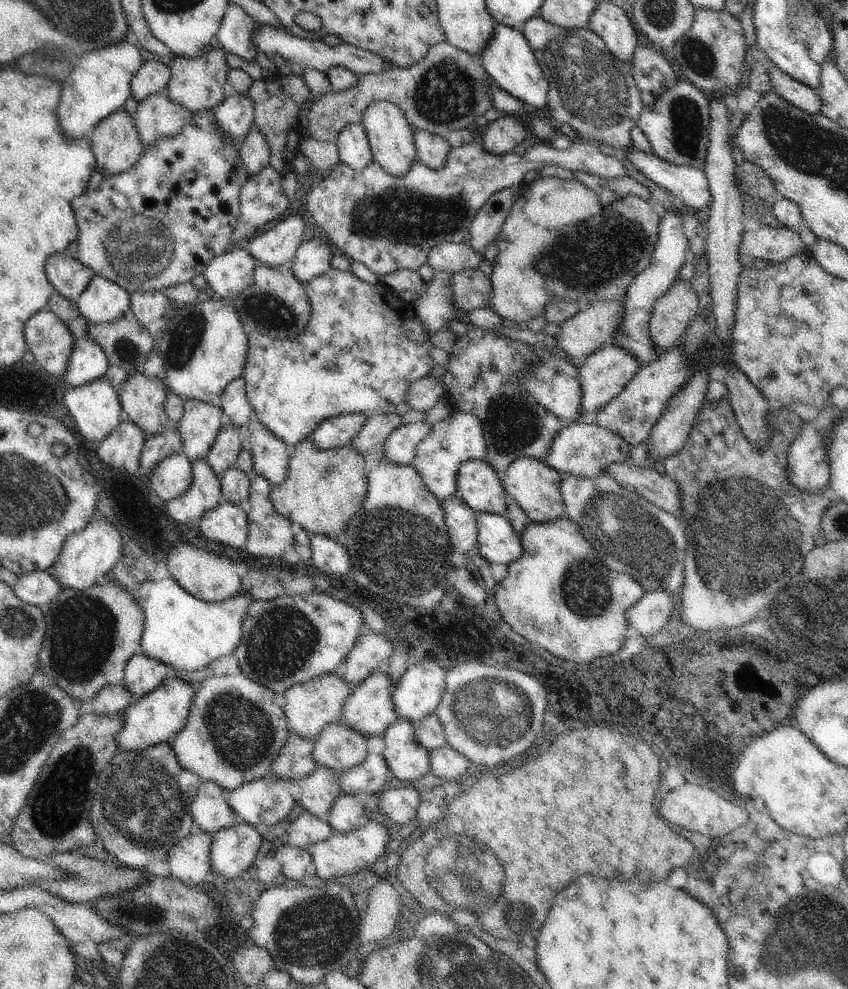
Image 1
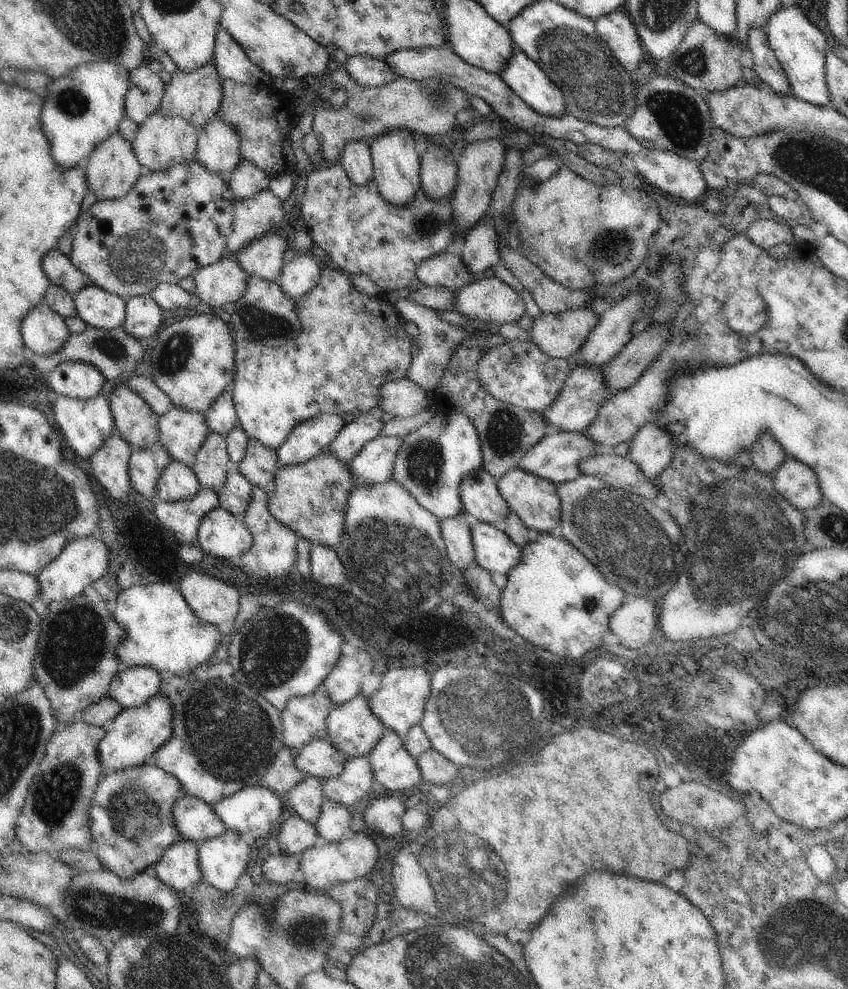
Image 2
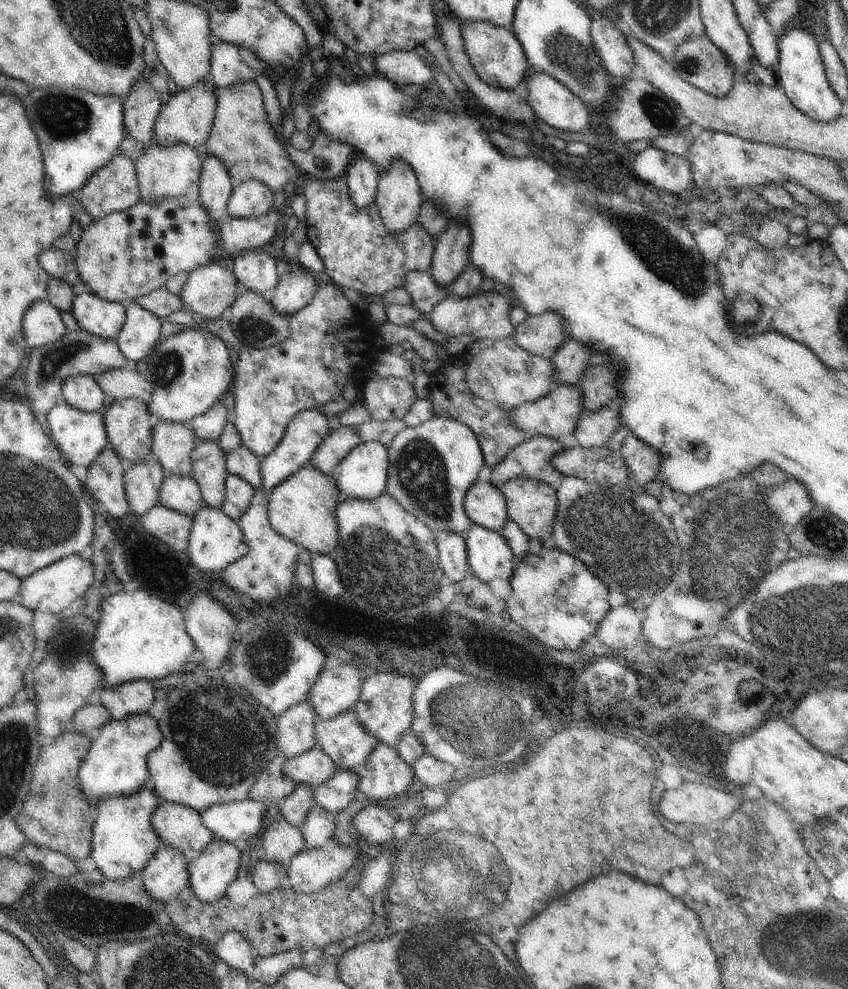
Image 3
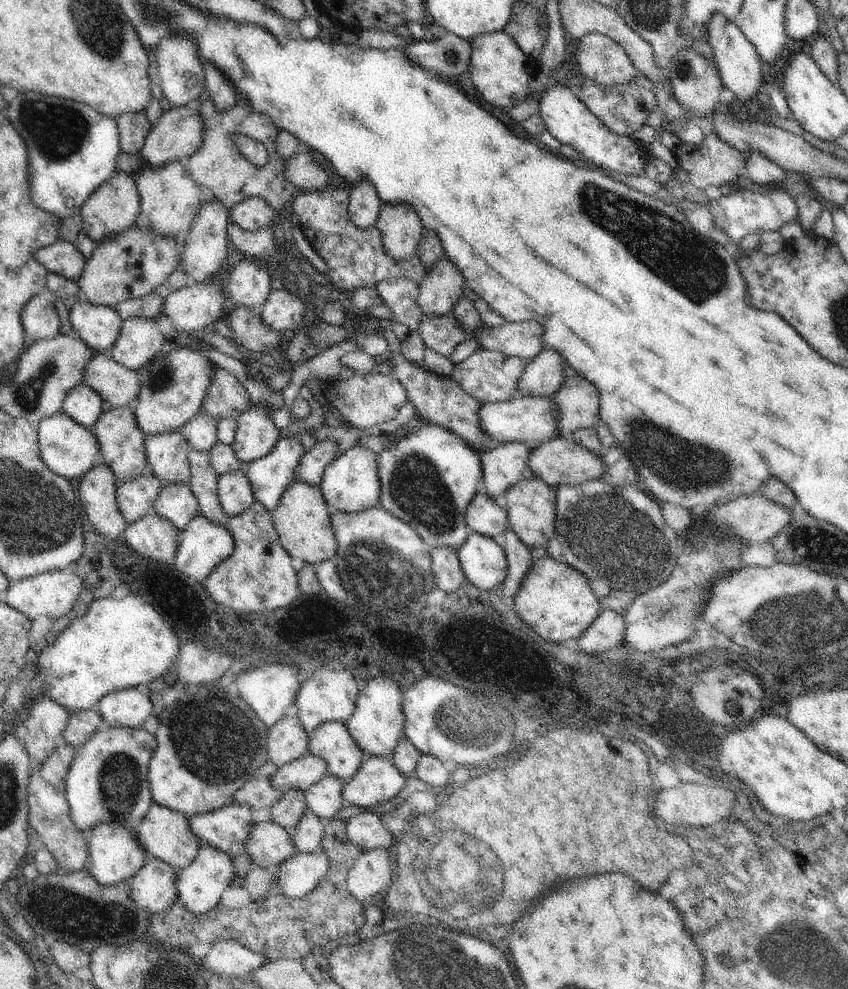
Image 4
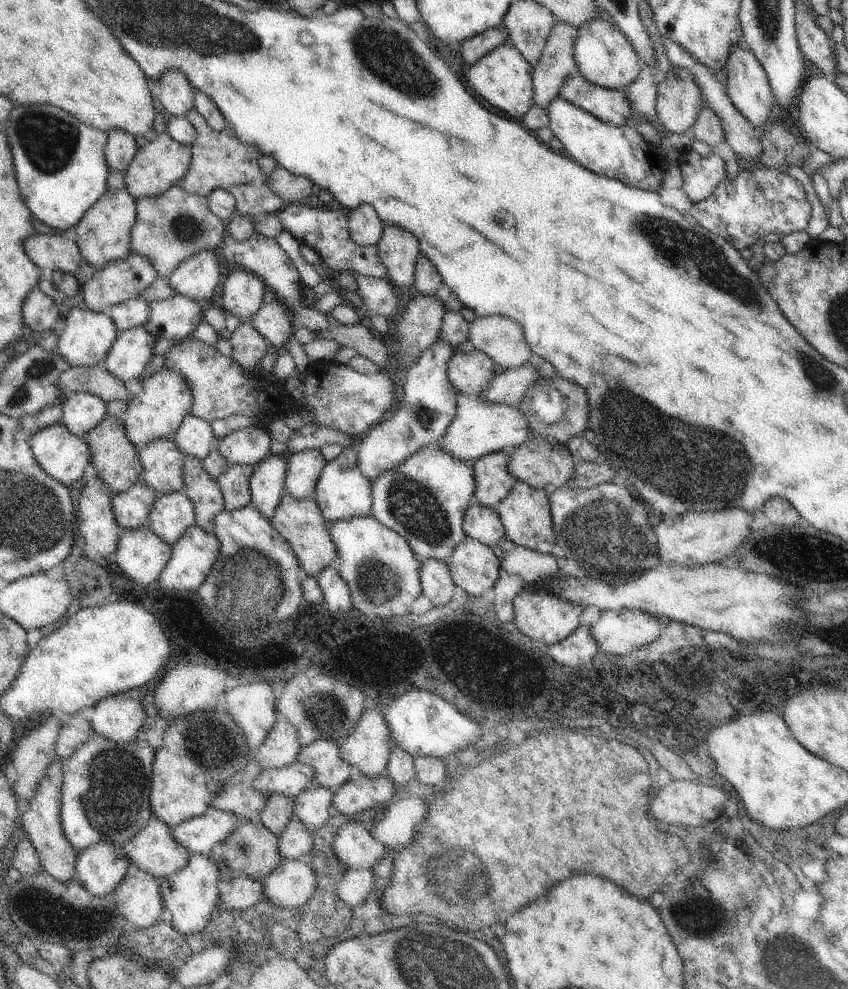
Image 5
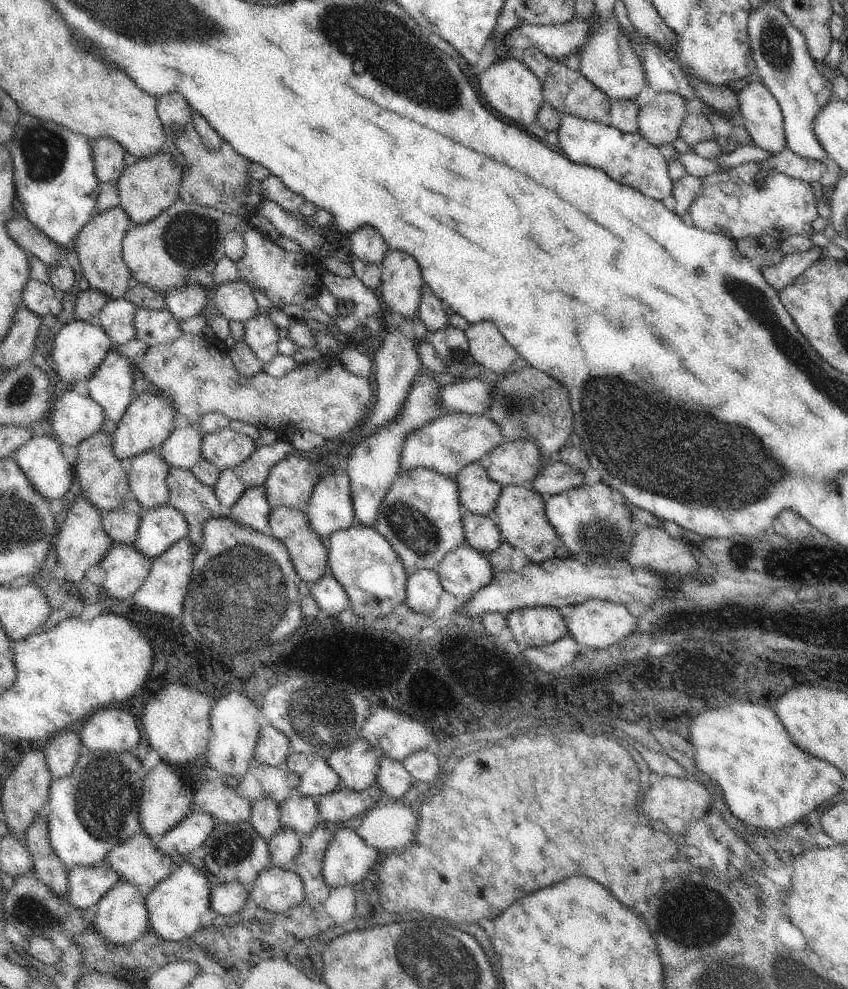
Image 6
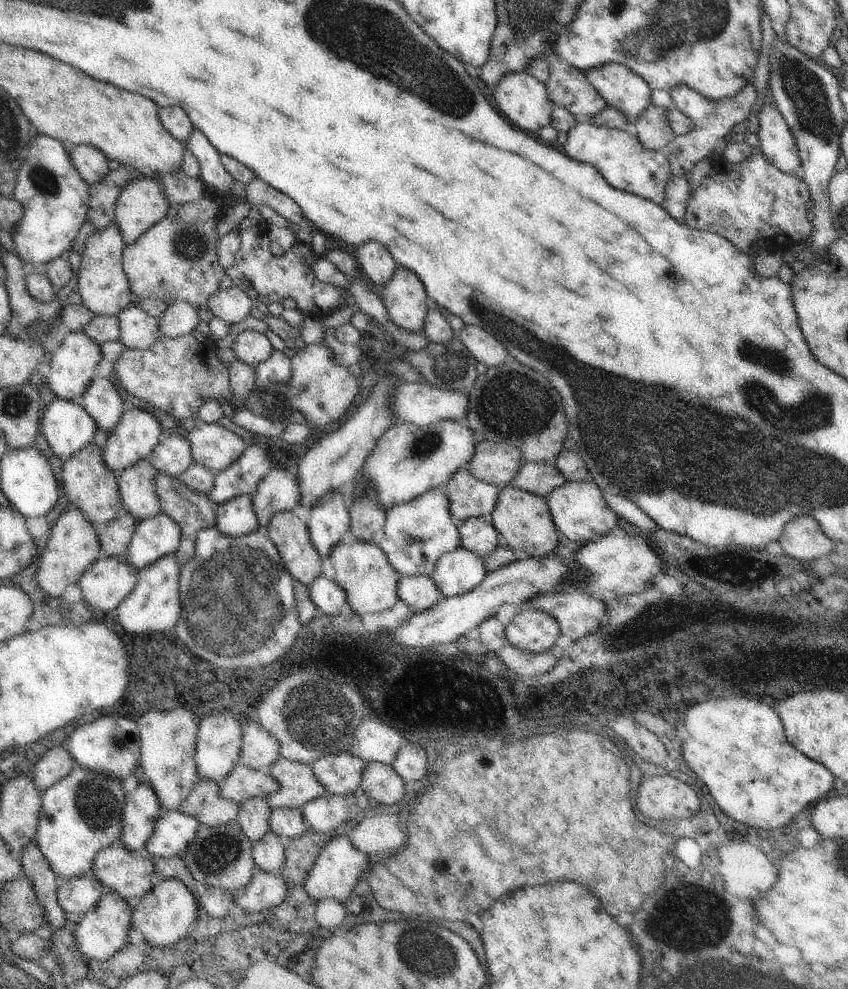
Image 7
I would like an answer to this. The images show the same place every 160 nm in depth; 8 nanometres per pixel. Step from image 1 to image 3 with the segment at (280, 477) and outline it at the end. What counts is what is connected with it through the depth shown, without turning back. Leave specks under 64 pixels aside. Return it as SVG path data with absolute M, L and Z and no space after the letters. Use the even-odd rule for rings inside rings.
M242 444L226 455L227 471L249 482L256 489L263 489L261 464L263 457L254 454Z

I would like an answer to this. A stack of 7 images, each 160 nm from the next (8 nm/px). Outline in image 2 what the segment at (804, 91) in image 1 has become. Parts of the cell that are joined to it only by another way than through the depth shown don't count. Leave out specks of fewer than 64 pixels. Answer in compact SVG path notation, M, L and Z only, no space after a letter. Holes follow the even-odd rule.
M764 28L752 29L747 42L754 55L752 69L765 84L766 89L775 95L792 96L788 77L780 66L774 50L770 48Z

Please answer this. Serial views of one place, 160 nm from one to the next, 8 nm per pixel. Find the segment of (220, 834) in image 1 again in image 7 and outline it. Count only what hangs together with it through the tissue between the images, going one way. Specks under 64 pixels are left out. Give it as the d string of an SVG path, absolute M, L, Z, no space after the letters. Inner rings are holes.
M182 879L158 880L155 887L135 905L131 928L138 930L141 939L151 948L175 946L189 936L188 931L199 918L199 910L198 899Z

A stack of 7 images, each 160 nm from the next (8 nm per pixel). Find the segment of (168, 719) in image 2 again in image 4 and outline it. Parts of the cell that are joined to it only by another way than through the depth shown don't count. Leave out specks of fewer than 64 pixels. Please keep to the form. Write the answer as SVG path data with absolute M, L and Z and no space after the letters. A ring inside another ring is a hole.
M104 727L96 731L77 751L66 777L66 798L70 807L73 823L81 830L90 833L98 823L119 821L135 829L140 826L147 810L153 803L147 774L149 762L157 750L155 735L144 727Z

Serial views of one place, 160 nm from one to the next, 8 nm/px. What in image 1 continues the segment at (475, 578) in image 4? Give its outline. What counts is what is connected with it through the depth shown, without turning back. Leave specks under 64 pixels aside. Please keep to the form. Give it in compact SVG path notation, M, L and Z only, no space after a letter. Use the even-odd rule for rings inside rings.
M478 513L477 550L490 564L506 564L518 560L523 553L521 536L510 526L506 515Z

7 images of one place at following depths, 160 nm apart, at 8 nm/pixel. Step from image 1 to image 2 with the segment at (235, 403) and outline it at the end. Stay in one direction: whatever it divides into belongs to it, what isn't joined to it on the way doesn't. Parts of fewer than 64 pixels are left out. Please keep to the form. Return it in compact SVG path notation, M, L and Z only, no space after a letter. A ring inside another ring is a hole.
M231 387L226 390L212 403L205 412L205 419L210 433L218 433L227 436L238 424L233 391Z

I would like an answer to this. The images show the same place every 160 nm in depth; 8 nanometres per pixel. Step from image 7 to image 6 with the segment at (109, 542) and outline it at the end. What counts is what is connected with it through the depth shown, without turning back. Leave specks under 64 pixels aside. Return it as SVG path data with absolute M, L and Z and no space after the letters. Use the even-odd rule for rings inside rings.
M130 497L122 508L103 514L102 524L106 534L110 536L114 544L134 543L140 521L145 513L145 508L136 499Z

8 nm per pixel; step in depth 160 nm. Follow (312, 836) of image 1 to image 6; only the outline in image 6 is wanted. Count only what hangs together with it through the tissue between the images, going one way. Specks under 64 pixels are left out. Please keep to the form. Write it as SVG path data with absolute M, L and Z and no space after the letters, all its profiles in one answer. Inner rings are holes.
M249 820L241 823L218 822L199 854L204 859L206 870L218 876L223 883L238 881L247 888L252 886L260 872L272 864L269 844L253 829Z

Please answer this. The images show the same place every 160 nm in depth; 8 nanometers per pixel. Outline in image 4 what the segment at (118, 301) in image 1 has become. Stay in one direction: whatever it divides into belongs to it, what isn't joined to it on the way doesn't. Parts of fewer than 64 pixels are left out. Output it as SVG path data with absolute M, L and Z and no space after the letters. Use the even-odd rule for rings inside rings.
M77 301L69 310L73 333L93 348L95 354L108 353L119 337L123 320L114 307Z

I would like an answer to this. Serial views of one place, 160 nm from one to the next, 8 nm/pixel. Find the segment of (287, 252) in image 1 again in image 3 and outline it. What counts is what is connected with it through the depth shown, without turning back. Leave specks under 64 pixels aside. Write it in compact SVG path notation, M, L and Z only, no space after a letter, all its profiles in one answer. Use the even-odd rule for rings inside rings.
M263 249L238 254L233 261L233 273L241 290L248 289L268 296L278 284L277 261Z

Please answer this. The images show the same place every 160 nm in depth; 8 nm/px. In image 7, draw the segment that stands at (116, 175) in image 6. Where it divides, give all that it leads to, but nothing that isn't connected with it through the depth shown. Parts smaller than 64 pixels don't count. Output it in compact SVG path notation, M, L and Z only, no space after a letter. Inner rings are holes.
M76 145L70 152L74 166L90 186L99 183L111 171L108 167L109 158L98 147Z

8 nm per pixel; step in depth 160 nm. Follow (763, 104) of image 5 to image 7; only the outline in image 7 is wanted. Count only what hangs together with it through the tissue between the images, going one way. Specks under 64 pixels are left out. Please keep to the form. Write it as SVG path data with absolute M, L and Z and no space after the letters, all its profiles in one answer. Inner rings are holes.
M768 99L757 116L759 126L756 134L763 155L782 172L800 175L796 141L778 107Z

